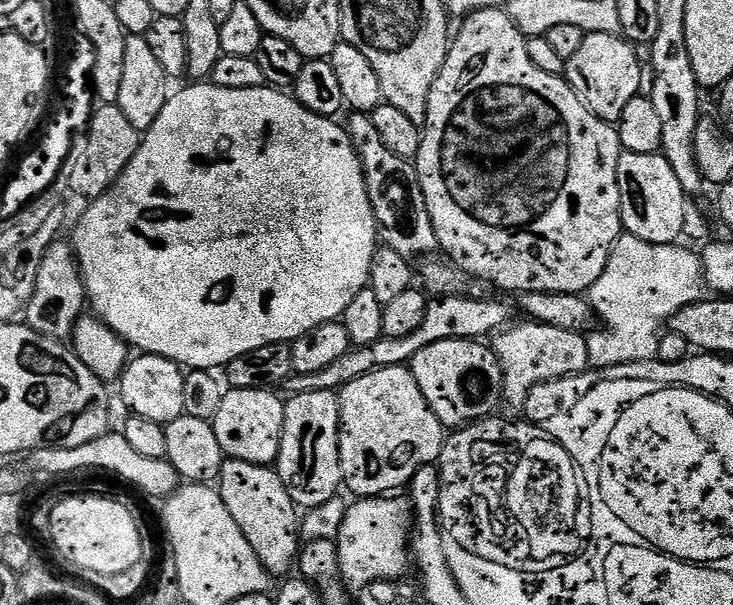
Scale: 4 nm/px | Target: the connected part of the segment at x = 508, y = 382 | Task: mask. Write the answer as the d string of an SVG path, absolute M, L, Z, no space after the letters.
M535 322L513 323L495 337L494 351L502 366L504 379L503 407L512 418L523 413L534 386L548 384L552 380L577 376L589 371L588 336L574 330L558 330L558 326L546 326Z

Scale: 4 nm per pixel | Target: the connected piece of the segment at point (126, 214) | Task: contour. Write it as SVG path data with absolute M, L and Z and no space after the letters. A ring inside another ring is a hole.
M192 82L189 85L189 88L184 88L181 92L173 91L169 95L167 102L162 106L162 114L158 114L156 121L143 133L140 149L134 154L130 166L126 166L126 170L120 175L116 185L105 196L97 196L89 203L92 205L85 210L84 217L76 224L74 247L76 261L80 264L80 275L84 277L84 287L87 299L90 301L91 311L99 316L104 323L110 325L129 346L150 356L170 358L175 364L188 370L220 370L230 362L234 362L234 358L242 358L242 354L250 354L250 350L258 350L262 346L271 344L291 344L292 341L302 338L302 334L306 334L318 326L339 321L354 298L357 298L359 292L368 287L370 266L378 247L378 229L376 215L368 197L368 187L364 181L364 165L360 163L360 155L356 153L352 137L341 125L340 128L336 125L335 119L314 114L309 108L304 108L295 95L271 86L251 88L250 90L226 90L211 82Z

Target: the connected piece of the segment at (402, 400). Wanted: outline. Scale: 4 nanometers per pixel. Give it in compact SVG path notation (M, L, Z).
M401 366L398 368L383 368L374 370L374 374L366 374L362 378L354 378L345 388L339 389L340 398L340 479L345 489L349 488L356 498L375 498L377 496L386 496L395 493L395 488L404 488L414 479L416 472L424 465L435 465L440 459L440 452L444 448L446 439L446 429L443 424L438 422L434 410L422 398L422 390L418 390L418 382L414 378L411 367Z

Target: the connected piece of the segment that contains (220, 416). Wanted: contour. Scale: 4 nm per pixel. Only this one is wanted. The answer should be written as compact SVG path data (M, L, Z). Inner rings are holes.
M267 388L258 390L225 391L222 406L212 422L214 434L218 434L218 446L222 446L228 460L241 460L255 464L275 465L280 458L282 434L284 433L283 399L276 397L275 391Z

